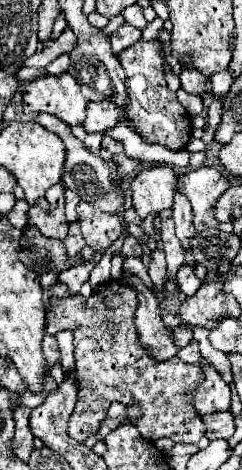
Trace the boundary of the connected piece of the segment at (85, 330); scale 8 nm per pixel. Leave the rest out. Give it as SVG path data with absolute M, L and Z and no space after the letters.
M108 281L100 287L100 299L94 293L86 299L82 295L72 295L68 299L52 299L52 313L48 315L48 333L70 329L74 333L74 359L76 359L76 381L78 381L78 407L92 411L106 411L112 401L138 403L142 407L142 417L138 419L138 431L152 443L160 437L168 437L174 443L198 443L206 433L206 423L194 409L194 393L202 383L202 369L198 365L188 365L184 361L168 359L162 363L152 361L138 343L134 313L138 307L136 289L124 281Z

